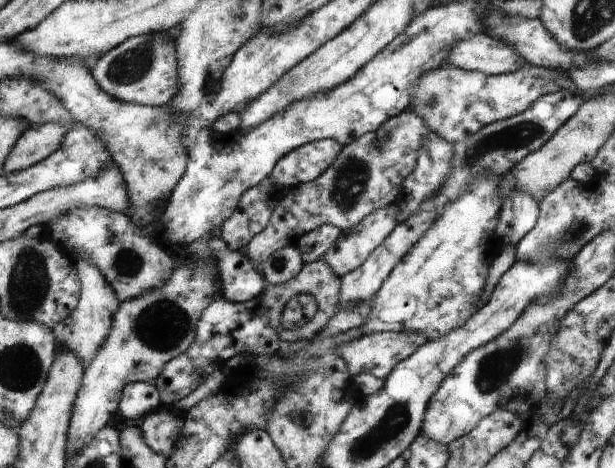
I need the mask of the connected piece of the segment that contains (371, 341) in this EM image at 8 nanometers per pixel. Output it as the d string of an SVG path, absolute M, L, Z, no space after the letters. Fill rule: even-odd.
M383 332L361 335L355 341L339 347L338 354L343 358L349 367L349 376L360 373L375 375L379 379L387 379L397 363L405 361L409 355L417 352L422 345L430 341L429 337L423 337L423 333L405 332Z

